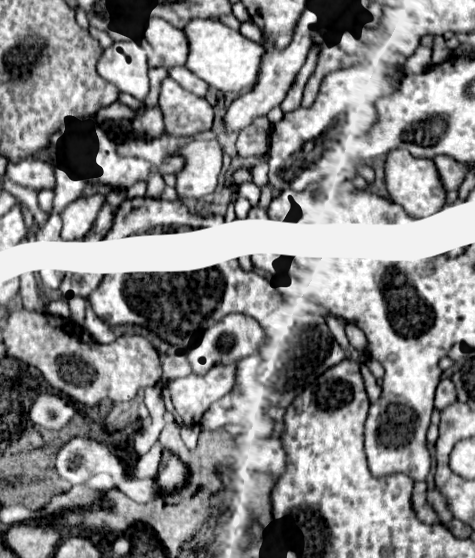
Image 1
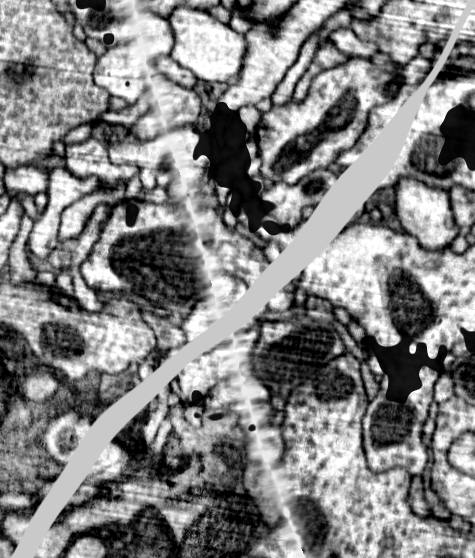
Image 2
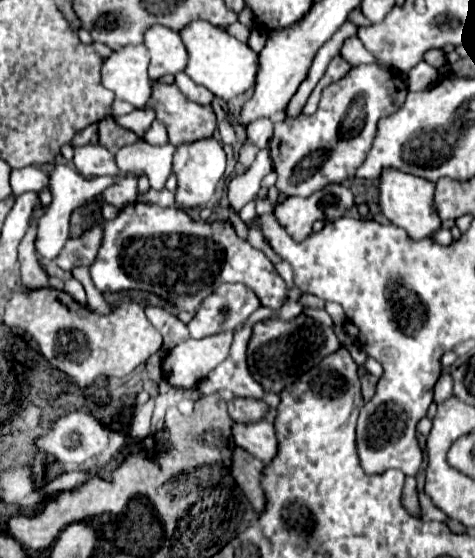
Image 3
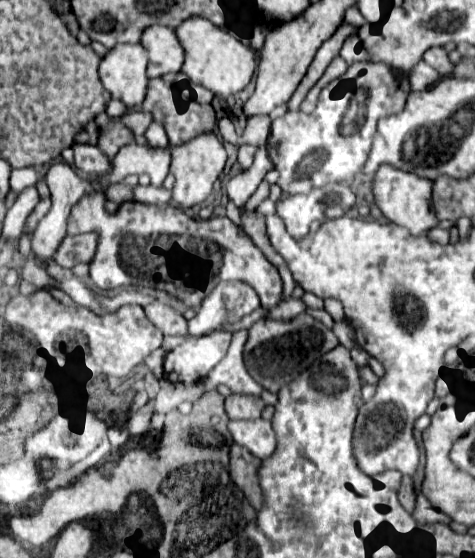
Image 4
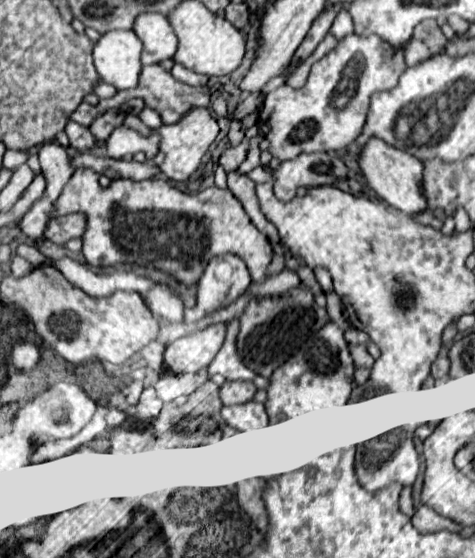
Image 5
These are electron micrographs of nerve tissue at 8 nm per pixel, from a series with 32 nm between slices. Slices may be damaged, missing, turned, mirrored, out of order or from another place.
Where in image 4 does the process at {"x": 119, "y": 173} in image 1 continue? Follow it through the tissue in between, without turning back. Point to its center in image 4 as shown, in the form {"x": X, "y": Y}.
{"x": 90, "y": 160}

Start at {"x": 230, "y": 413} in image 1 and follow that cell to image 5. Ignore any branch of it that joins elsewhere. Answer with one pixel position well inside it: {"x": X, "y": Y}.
{"x": 226, "y": 362}

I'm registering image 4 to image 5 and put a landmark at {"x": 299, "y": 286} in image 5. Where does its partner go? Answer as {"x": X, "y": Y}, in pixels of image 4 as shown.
{"x": 307, "y": 311}

